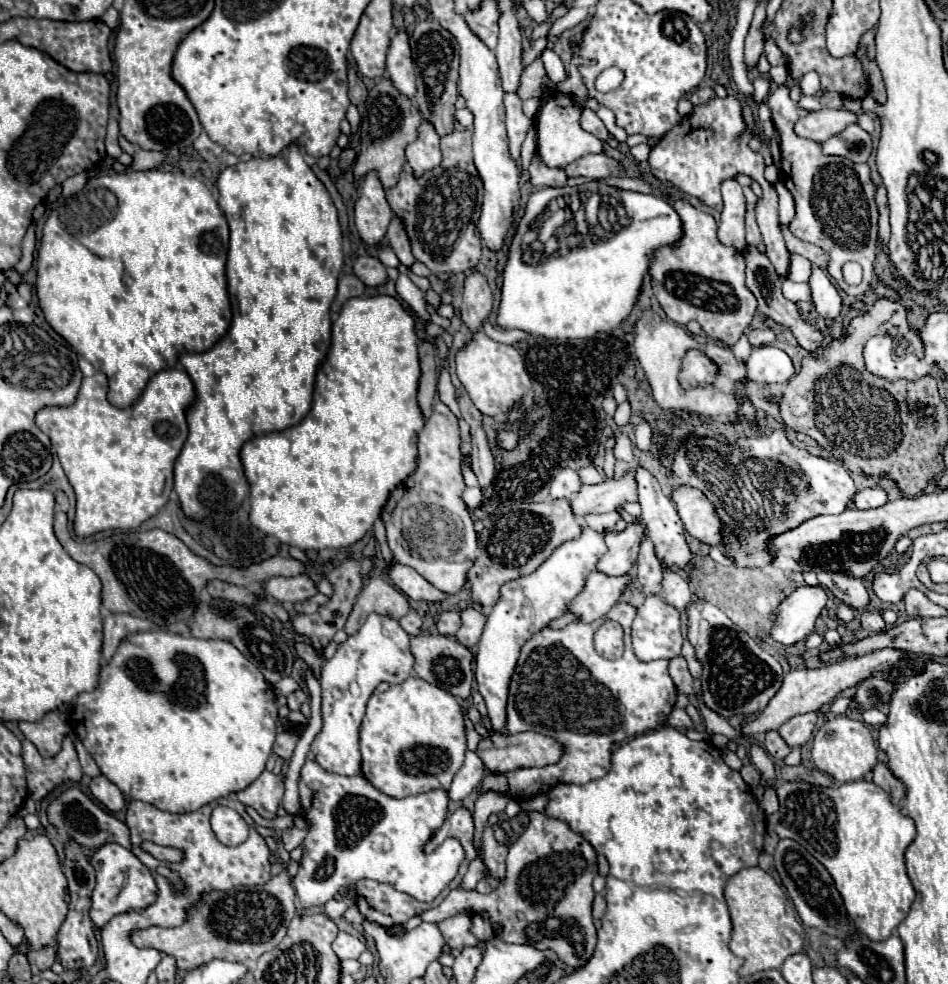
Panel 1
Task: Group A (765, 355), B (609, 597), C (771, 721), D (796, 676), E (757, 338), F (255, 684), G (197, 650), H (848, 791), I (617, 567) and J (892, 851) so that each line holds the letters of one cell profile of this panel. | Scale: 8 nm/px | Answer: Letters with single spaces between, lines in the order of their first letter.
A
B
C D
E
F G
H J
I

